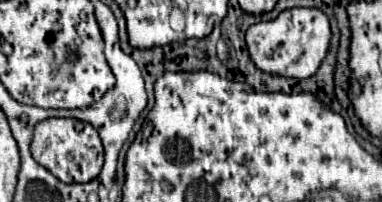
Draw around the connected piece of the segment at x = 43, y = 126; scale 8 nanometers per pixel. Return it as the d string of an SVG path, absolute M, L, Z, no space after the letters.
M48 118L44 122L38 122L30 150L40 166L67 184L74 181L87 183L96 178L104 162L104 150L98 132L90 124L72 118Z

